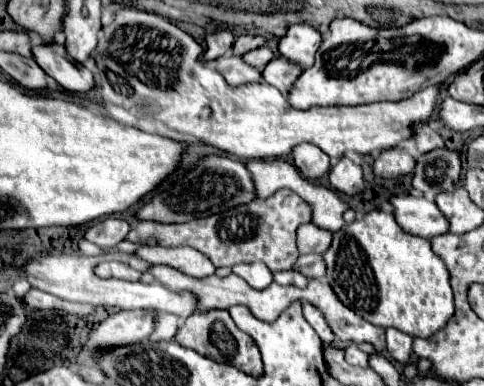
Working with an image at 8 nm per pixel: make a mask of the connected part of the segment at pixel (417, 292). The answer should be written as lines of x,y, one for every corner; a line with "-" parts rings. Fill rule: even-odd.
377,209
369,211
361,219
355,219
351,225
345,225
333,233
333,243
325,251
323,259
327,265
327,283
337,293
339,301
373,325
385,329
395,327
403,333
409,333
411,337
429,337
437,333
437,329
443,329
445,321
449,321
453,315
453,291
445,263
433,253
429,241
403,233
391,213

